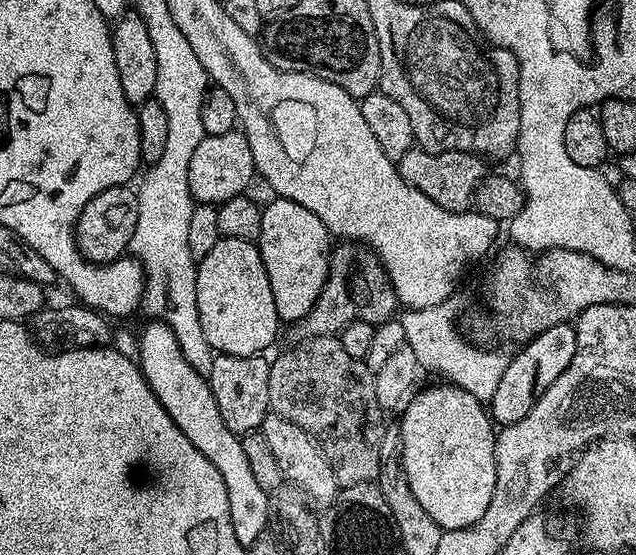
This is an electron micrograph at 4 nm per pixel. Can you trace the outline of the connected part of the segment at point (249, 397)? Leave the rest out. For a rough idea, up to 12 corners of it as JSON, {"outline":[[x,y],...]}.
{"outline":[[263,354],[221,355],[210,382],[234,434],[270,413],[271,362]]}

